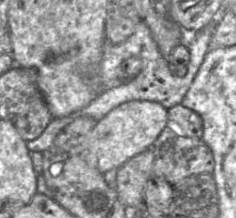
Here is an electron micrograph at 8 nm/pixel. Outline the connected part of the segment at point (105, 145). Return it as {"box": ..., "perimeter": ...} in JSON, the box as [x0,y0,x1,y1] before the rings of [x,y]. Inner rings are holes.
{"box":[90,100,168,174],"perimeter":[[[132,100],[112,109],[98,120],[90,134],[90,150],[97,157],[97,168],[105,174],[118,169],[148,148],[168,125],[168,109],[153,101]]]}

